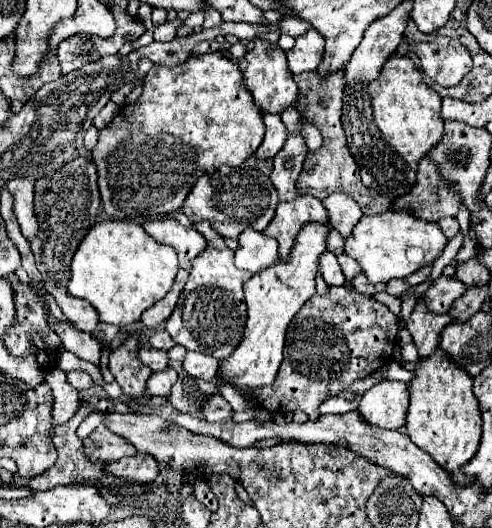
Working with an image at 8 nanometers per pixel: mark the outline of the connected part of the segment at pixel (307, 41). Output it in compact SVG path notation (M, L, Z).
M308 29L304 35L296 37L296 45L286 51L290 71L304 73L304 71L316 71L318 63L322 61L324 55L324 37L316 33L316 29Z

